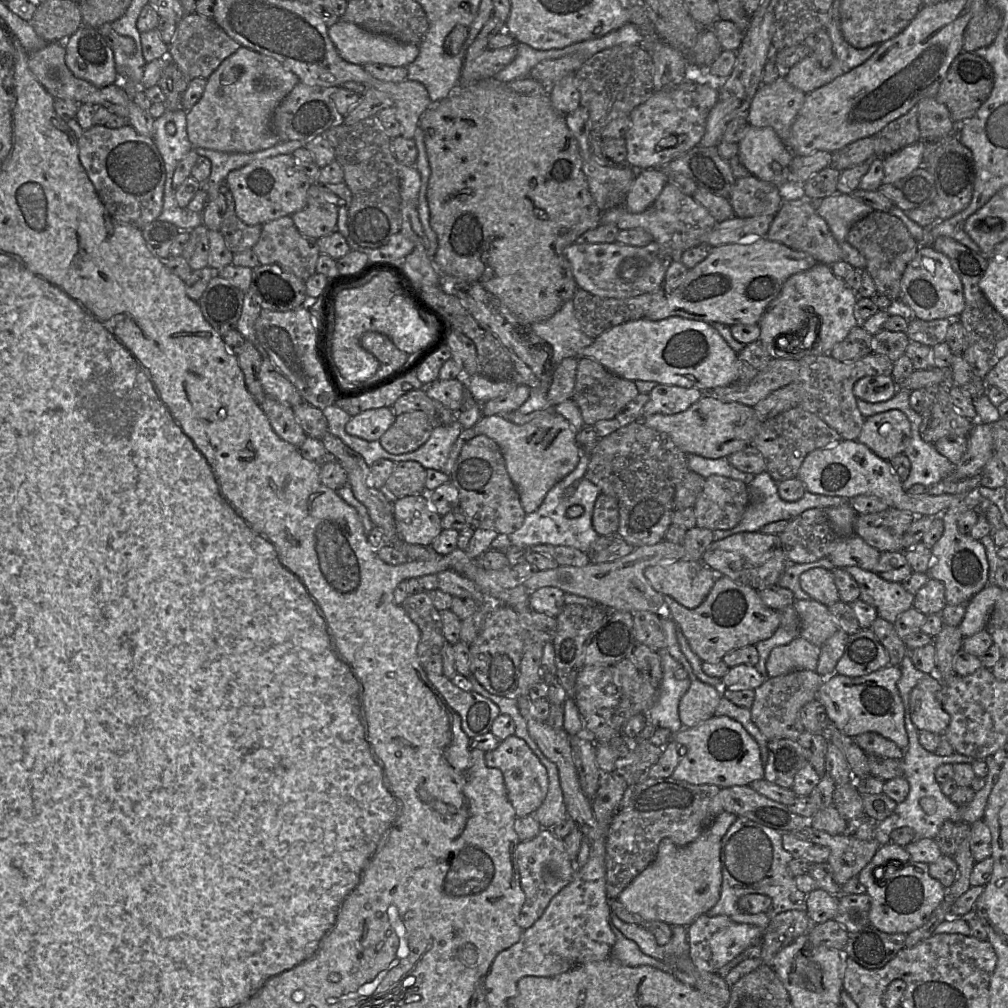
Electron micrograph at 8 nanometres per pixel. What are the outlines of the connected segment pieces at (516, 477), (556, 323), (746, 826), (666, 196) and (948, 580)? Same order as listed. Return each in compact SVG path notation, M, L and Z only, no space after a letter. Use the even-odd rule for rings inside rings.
M554 410L525 425L514 424L504 415L483 416L473 428L476 436L485 435L500 447L526 514L536 511L548 491L576 468L582 453L576 441L577 432Z
M572 299L550 318L531 326L539 337L552 346L554 369L564 358L580 357L580 351L594 340L581 330Z
M738 817L722 838L720 898L706 914L726 915L734 922L754 925L765 931L770 918L779 913L789 910L807 911L806 894L797 888L796 880L788 869L792 859L792 855L783 848L781 832ZM752 893L764 894L771 898L772 905L767 912L748 914L738 908L739 898Z
M668 181L657 199L643 212L632 213L626 209L616 222L619 230L641 228L648 231L653 241L674 251L684 251L703 244L709 232L716 225L709 211L692 196L683 193L674 183Z
M968 492L939 516L943 521L944 531L941 538L931 547L932 564L928 575L943 583L948 605L967 604L974 595L989 585L989 565L984 546L980 540L961 533L957 525L963 513L971 509L980 509L983 503L991 502L979 497L977 492Z

